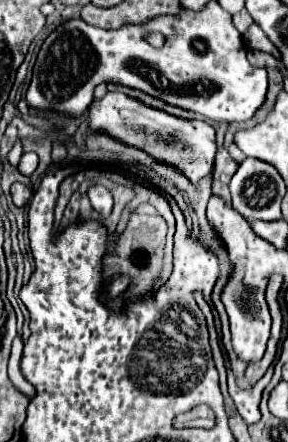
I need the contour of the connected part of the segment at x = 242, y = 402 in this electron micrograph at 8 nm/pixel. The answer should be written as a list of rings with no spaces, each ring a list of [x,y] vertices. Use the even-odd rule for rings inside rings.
[[[227,375],[228,392],[234,399],[236,408],[240,410],[240,416],[246,422],[258,422],[261,418],[258,404],[260,404],[262,393],[267,384],[255,384],[250,389],[242,389],[237,386],[234,375]]]

